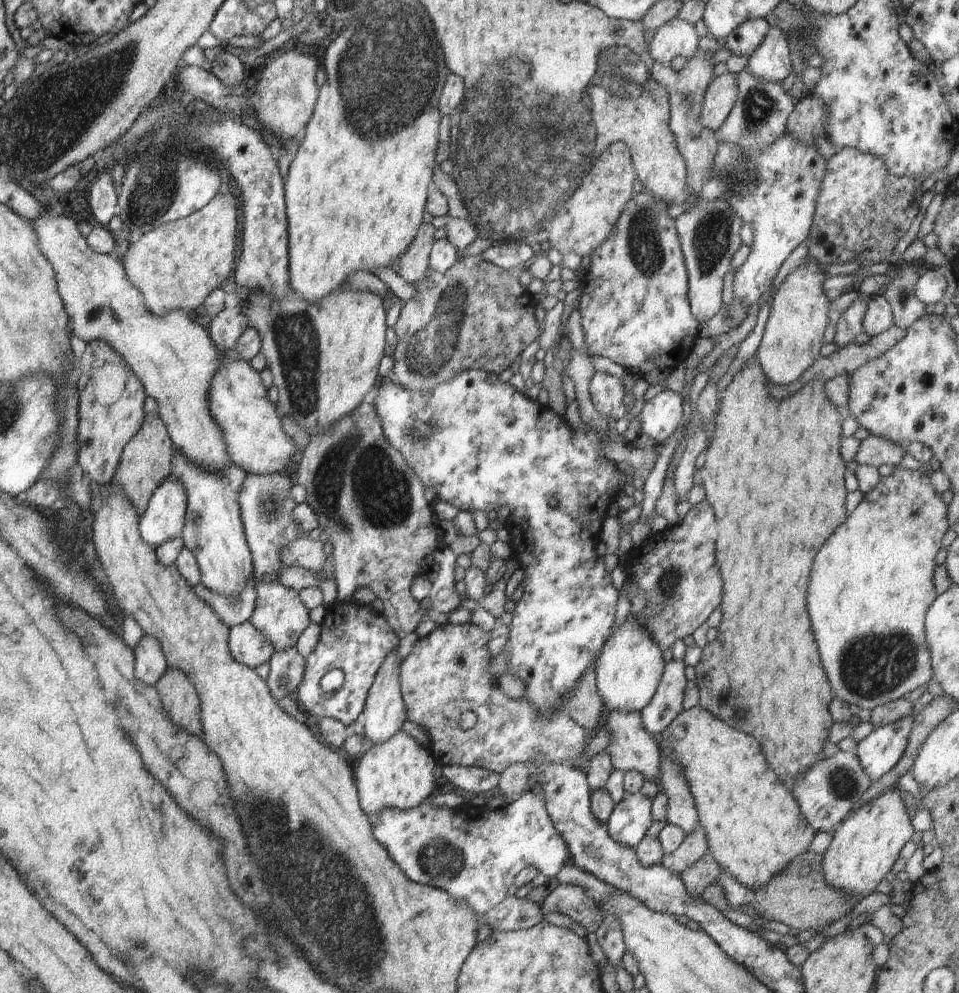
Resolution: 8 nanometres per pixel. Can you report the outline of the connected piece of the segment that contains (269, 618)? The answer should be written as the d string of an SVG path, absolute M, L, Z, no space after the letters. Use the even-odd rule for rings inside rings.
M291 472L271 475L247 473L237 498L244 534L252 553L253 585L257 598L249 622L271 642L274 651L294 647L301 632L311 623L309 610L302 603L298 591L285 587L277 579L284 566L281 562L282 549L293 540L308 537L308 534L301 532L293 517L297 504L290 490L295 483Z

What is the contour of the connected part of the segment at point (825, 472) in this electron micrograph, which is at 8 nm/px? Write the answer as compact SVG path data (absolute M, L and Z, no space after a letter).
M753 357L747 361L724 390L719 391L720 405L715 418L715 435L709 447L704 451L706 459L701 468L702 486L718 520L720 536L718 536L718 546L716 546L716 560L718 560L722 582L724 582L724 594L722 594L722 604L720 604L724 618L717 628L716 639L702 648L701 659L695 666L695 683L699 688L699 707L711 712L732 728L752 734L760 742L768 766L776 772L776 776L784 785L789 786L798 775L801 775L802 771L817 763L817 760L825 758L822 748L824 742L829 740L829 732L835 721L828 710L830 700L832 700L832 690L826 680L826 674L824 674L824 668L818 656L818 648L814 644L810 618L806 612L806 586L810 580L810 566L814 562L816 552L828 540L828 536L846 520L846 508L844 508L846 494L848 494L844 488L844 468L846 468L844 464L846 462L840 456L840 438L843 437L841 424L844 414L829 401L824 379L809 380L797 393L784 400L776 400L770 396L767 380L762 367Z

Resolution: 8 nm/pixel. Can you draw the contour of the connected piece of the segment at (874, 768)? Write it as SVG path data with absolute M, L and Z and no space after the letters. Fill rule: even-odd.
M906 715L896 722L875 728L854 748L871 782L894 768L908 744L915 717Z

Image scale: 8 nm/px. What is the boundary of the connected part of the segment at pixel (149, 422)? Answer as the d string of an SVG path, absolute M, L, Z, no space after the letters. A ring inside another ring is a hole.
M148 413L144 422L132 440L123 448L123 453L115 470L114 484L118 485L123 494L135 506L138 516L142 516L152 496L153 490L171 474L173 442L167 433L162 419L157 413Z

